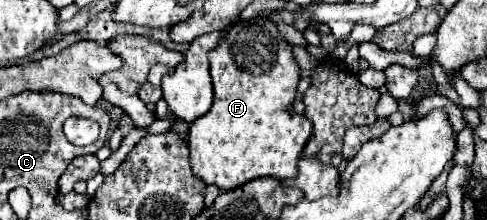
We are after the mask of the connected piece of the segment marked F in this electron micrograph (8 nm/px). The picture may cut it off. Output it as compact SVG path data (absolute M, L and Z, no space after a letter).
M260 16L236 22L208 58L214 104L208 114L190 124L192 172L220 190L232 190L262 176L278 180L296 176L296 164L312 132L312 122L290 108L300 66L278 24Z

